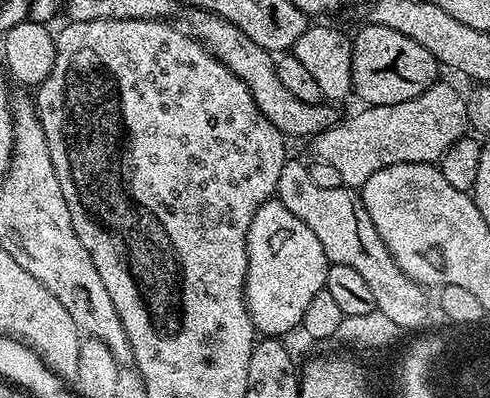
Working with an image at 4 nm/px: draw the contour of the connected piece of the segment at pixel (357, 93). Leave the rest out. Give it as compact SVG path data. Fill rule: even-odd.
M363 24L351 38L351 55L351 89L354 97L359 97L363 101L360 103L367 106L401 104L405 100L413 100L441 78L441 67L434 56L426 48L421 48L417 40L409 40L409 36L393 32L393 28Z

